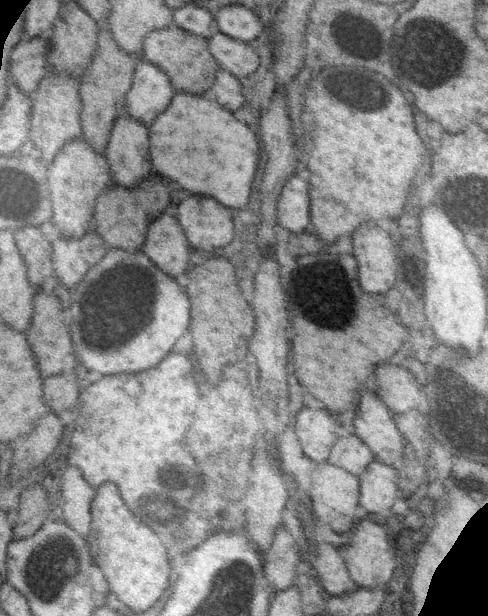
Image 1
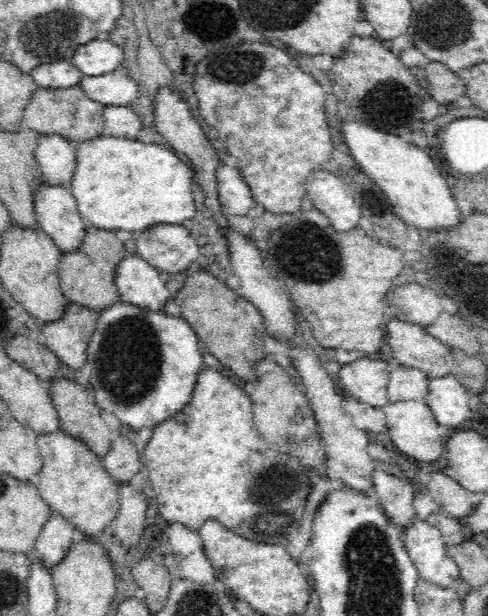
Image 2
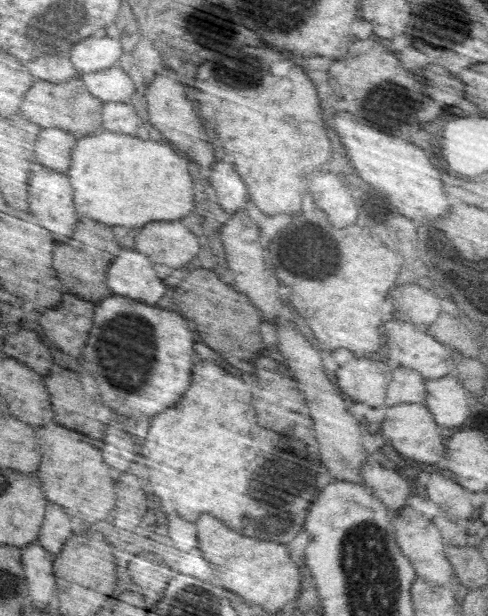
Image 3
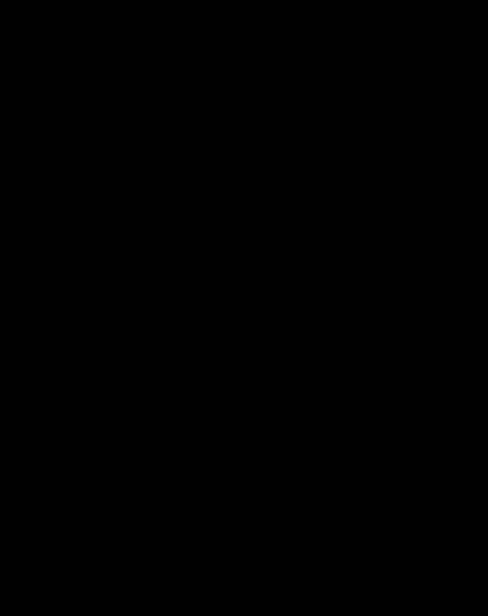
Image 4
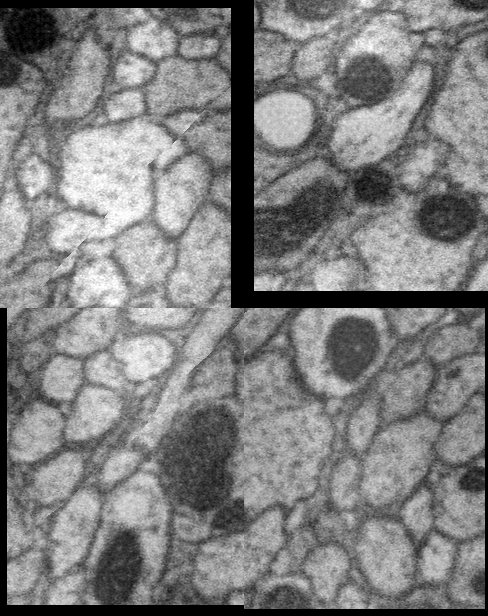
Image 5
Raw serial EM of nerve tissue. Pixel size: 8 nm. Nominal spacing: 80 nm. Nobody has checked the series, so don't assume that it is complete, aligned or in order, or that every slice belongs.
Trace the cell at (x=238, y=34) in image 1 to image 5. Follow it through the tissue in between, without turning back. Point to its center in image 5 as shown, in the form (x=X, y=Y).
(x=155, y=39)

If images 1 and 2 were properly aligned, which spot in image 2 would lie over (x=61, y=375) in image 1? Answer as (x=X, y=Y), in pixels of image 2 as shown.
(x=117, y=456)

